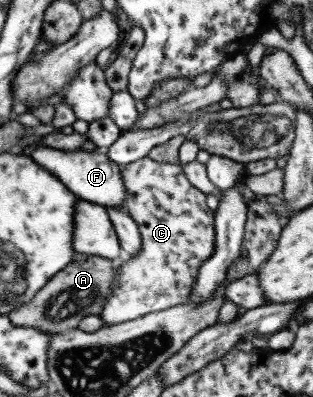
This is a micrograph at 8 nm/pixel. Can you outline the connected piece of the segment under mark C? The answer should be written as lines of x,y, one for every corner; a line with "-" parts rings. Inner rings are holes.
141,157
121,166
121,182
125,188
123,206
131,219
137,224
141,234
141,249
137,255
129,258
117,267
115,287
109,293
99,318
103,325
120,324
144,316
149,312
158,312
179,304
184,304
197,278
199,266
213,252
215,239
214,212
205,203
205,194
186,180
179,165
157,163
149,157

